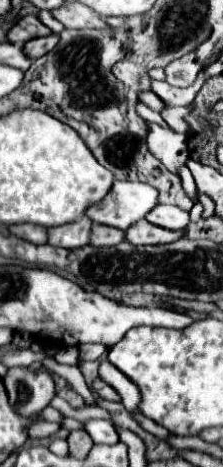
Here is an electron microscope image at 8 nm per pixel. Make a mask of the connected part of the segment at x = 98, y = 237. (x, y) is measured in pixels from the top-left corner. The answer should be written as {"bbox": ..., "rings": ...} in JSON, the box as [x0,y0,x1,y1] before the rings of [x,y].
{"bbox":[90,223,122,247],"rings":[[[98,223],[92,225],[90,231],[90,245],[92,247],[110,247],[114,243],[122,243],[122,231],[114,229],[114,227],[102,227]]]}

